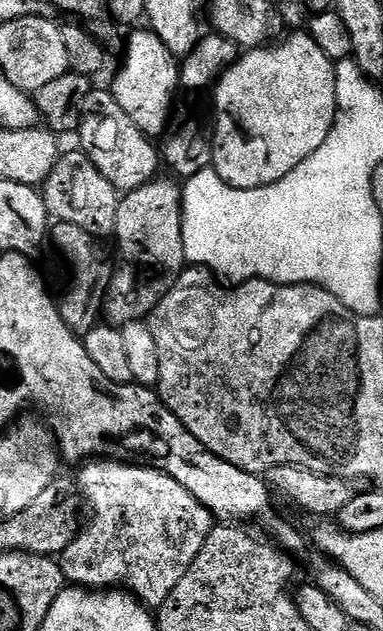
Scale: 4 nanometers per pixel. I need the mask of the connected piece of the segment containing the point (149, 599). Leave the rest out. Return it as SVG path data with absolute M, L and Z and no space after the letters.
M100 458L95 462L85 463L80 470L81 493L79 492L79 495L82 500L82 495L84 495L84 500L88 503L89 510L92 511L92 517L83 521L82 527L70 542L70 546L66 546L66 550L60 553L58 557L58 563L65 581L77 588L87 588L89 590L123 590L135 596L141 604L149 609L159 610L163 608L170 598L170 594L174 594L174 586L178 586L178 582L182 582L182 574L186 574L186 570L190 570L194 558L198 558L202 546L206 546L206 538L212 533L214 527L212 512L206 510L206 506L202 506L202 502L198 502L198 498L194 498L194 494L190 494L190 490L186 490L186 486L182 486L182 482L174 482L174 478L170 478L157 468L145 468L127 462L113 462L108 458Z

